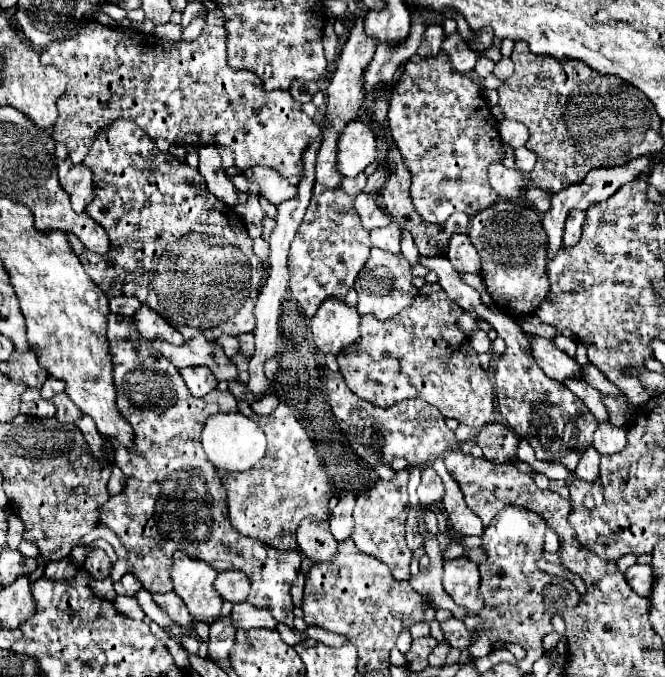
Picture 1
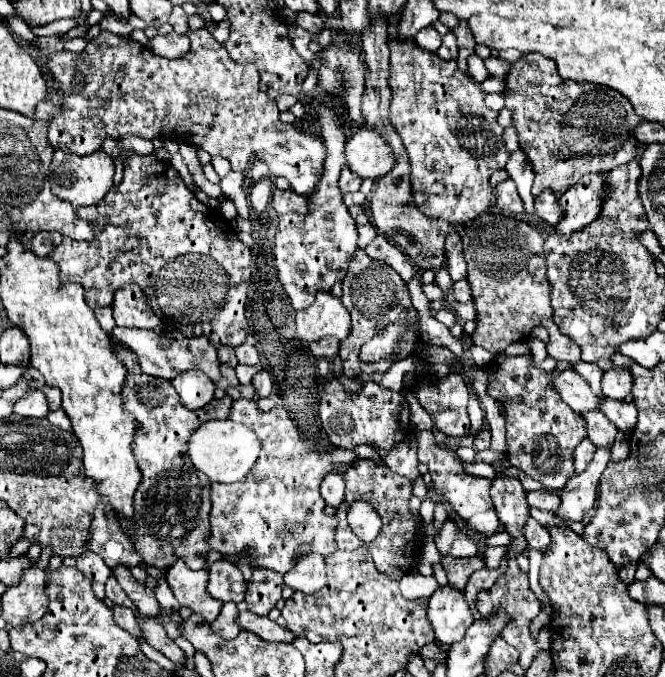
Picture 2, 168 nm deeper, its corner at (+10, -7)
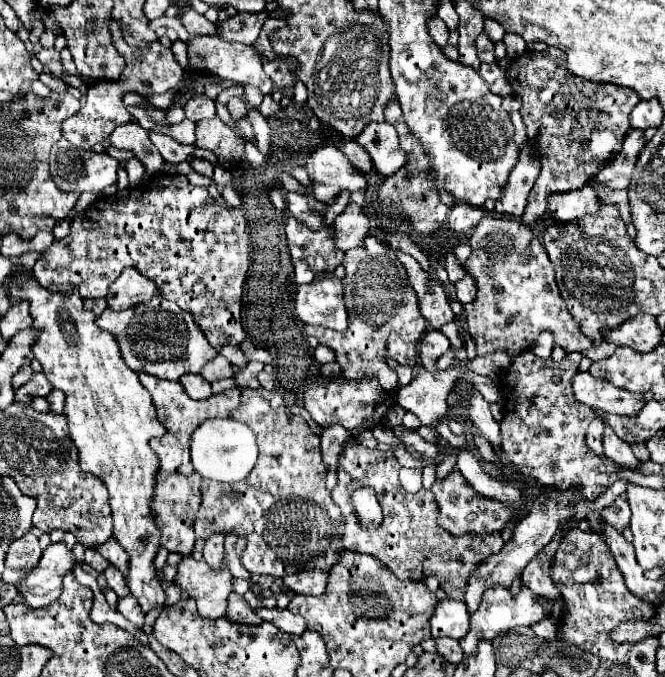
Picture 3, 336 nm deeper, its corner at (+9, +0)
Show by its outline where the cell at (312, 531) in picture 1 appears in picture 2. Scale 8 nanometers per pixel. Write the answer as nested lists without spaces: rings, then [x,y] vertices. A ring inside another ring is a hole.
[[[312,553],[308,557],[302,557],[286,575],[284,575],[286,587],[292,591],[302,591],[306,595],[312,595],[320,591],[326,585],[326,569],[324,569],[324,557],[318,553]]]

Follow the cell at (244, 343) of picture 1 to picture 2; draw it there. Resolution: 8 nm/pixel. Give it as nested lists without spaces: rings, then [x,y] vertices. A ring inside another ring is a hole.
[[[242,343],[240,347],[236,347],[236,355],[238,355],[238,361],[244,365],[260,363],[260,355],[258,355],[256,347],[252,347],[250,343]]]

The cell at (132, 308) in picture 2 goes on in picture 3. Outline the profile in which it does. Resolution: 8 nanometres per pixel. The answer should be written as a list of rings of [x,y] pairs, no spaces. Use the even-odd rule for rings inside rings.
[[[127,268],[109,286],[109,294],[105,300],[109,302],[109,308],[127,310],[127,308],[135,308],[135,304],[141,304],[143,300],[151,300],[155,296],[159,296],[157,286],[149,278],[135,272],[135,268]]]

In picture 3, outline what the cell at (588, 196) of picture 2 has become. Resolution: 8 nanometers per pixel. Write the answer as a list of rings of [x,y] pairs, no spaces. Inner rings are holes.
[[[631,130],[623,142],[623,148],[611,156],[603,168],[595,176],[591,176],[591,182],[587,184],[601,184],[609,190],[625,190],[629,186],[639,150],[643,148],[643,132],[641,130]]]

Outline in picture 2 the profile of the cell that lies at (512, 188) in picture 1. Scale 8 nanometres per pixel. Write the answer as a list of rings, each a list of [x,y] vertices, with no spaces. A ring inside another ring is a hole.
[[[506,179],[504,183],[498,185],[496,207],[502,213],[524,213],[524,203],[522,203],[518,189],[516,189],[516,183],[512,179]]]

